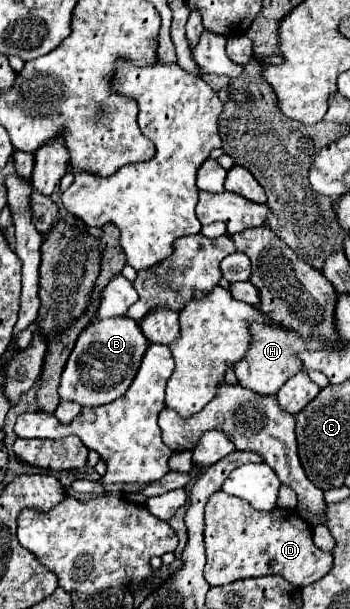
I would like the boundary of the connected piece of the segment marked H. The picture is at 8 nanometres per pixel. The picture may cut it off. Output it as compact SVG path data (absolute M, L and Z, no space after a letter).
M252 324L252 338L254 340L250 352L242 362L236 364L234 372L244 388L250 388L260 396L276 396L278 390L284 386L284 382L302 370L302 362L296 358L296 352L322 350L328 346L328 342L324 340L304 340L292 330L280 326L268 326L268 324Z

